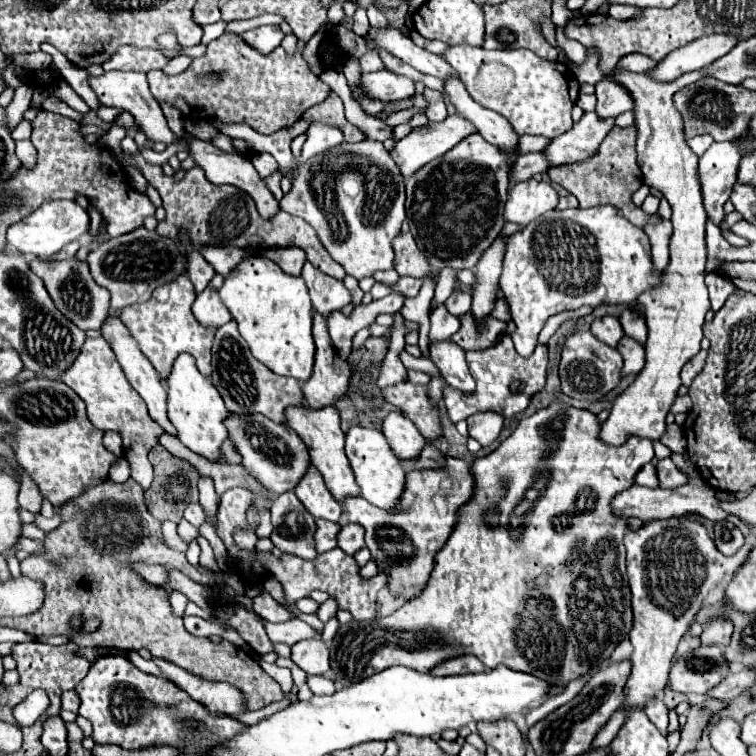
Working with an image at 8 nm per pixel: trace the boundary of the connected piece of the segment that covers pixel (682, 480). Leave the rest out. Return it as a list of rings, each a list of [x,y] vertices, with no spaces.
[[[663,459],[657,463],[657,479],[659,479],[661,489],[677,489],[689,483],[689,479],[675,467],[671,459]]]

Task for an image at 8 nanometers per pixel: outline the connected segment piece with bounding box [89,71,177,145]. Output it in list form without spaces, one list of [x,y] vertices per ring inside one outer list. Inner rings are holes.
[[[107,71],[101,77],[91,77],[89,79],[89,85],[91,85],[91,89],[95,91],[95,95],[99,97],[99,101],[103,105],[125,109],[125,111],[133,113],[133,117],[137,117],[137,125],[141,125],[141,131],[147,135],[147,139],[151,139],[151,141],[163,141],[167,145],[173,143],[173,141],[177,141],[177,137],[167,127],[167,121],[165,121],[165,115],[161,111],[159,101],[149,91],[149,83],[147,83],[145,73]]]

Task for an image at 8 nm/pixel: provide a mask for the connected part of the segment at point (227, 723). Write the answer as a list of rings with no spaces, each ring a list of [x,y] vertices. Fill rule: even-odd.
[[[123,655],[99,657],[75,691],[81,697],[79,715],[93,723],[95,743],[115,743],[123,749],[169,745],[179,749],[179,755],[199,755],[249,729],[225,713],[209,711],[169,679],[139,671]]]

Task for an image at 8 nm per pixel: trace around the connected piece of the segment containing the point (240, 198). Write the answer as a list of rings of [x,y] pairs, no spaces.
[[[127,155],[127,163],[135,165],[141,169],[141,173],[145,175],[145,179],[159,191],[161,199],[163,199],[163,207],[167,211],[167,217],[157,225],[157,233],[173,237],[179,243],[179,235],[177,229],[185,227],[189,229],[191,235],[191,243],[195,245],[235,245],[235,247],[289,247],[289,245],[297,245],[307,253],[307,259],[323,273],[335,277],[335,279],[343,279],[345,271],[343,267],[327,253],[327,249],[321,245],[317,233],[313,231],[313,227],[309,227],[303,219],[293,217],[285,211],[279,211],[277,217],[273,217],[273,221],[265,221],[259,217],[253,199],[233,187],[233,185],[215,185],[205,177],[205,171],[201,167],[193,167],[185,173],[185,177],[181,181],[175,181],[173,177],[165,177],[161,167],[157,165],[149,165],[143,161],[141,155]]]

